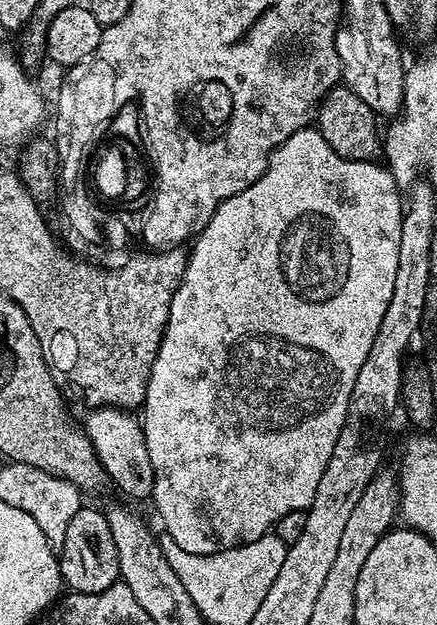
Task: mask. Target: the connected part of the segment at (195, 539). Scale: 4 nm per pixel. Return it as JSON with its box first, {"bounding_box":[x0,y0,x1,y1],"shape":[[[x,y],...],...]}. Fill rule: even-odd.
{"bounding_box":[141,128,405,554],"shape":[[[304,128],[293,132],[289,140],[285,140],[276,148],[267,164],[267,170],[249,188],[237,192],[237,196],[229,196],[213,212],[211,219],[205,224],[205,228],[194,239],[187,255],[187,267],[183,273],[183,278],[179,282],[179,287],[175,290],[175,295],[169,308],[169,320],[161,340],[161,348],[157,352],[157,360],[153,360],[153,368],[149,376],[147,385],[147,395],[141,407],[141,425],[145,444],[149,448],[149,460],[153,460],[155,469],[155,483],[151,489],[151,498],[155,502],[155,510],[159,513],[159,518],[163,521],[166,537],[177,540],[185,552],[194,554],[212,554],[228,550],[234,546],[244,546],[246,542],[257,540],[265,536],[274,527],[275,523],[281,521],[295,511],[306,511],[311,505],[313,496],[317,493],[317,484],[321,481],[321,476],[325,476],[325,464],[329,464],[329,456],[333,456],[333,444],[337,444],[337,436],[341,436],[341,428],[347,422],[347,409],[349,400],[353,392],[353,384],[357,380],[357,372],[361,372],[361,364],[365,364],[365,356],[369,356],[369,348],[373,348],[373,340],[377,337],[377,328],[381,328],[381,320],[385,320],[385,308],[389,308],[389,299],[393,297],[393,279],[397,277],[397,252],[401,252],[401,224],[403,223],[403,212],[405,209],[404,199],[401,197],[401,187],[395,183],[395,178],[386,165],[380,164],[375,160],[355,160],[353,158],[342,158],[332,146],[325,141],[322,134],[315,128]]]}

